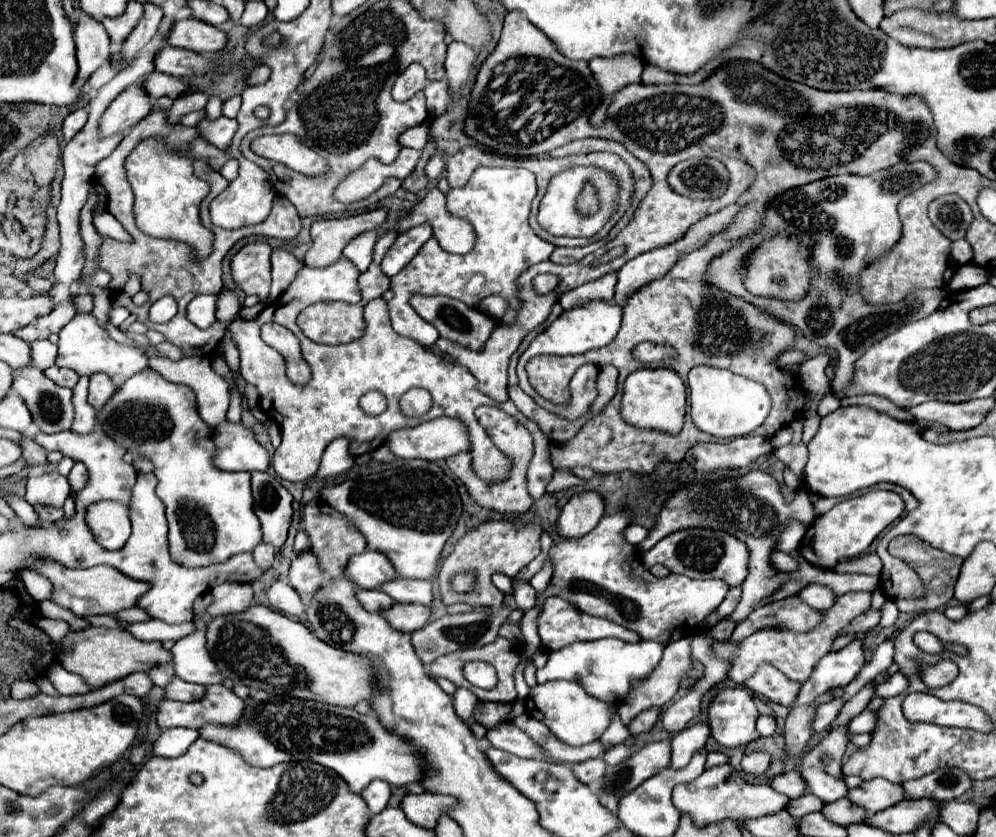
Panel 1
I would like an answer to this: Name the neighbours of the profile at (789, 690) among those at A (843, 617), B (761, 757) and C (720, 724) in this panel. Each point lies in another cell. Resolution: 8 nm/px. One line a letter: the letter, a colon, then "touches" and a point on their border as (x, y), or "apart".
A: touches (774, 668)
B: apart
C: touches (749, 690)

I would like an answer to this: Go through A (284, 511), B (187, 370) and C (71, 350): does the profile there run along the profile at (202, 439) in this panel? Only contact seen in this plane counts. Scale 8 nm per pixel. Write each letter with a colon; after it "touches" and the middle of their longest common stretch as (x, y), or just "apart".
A: touches (253, 508)
B: touches (186, 386)
C: touches (131, 376)

